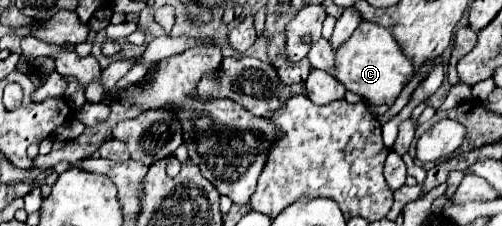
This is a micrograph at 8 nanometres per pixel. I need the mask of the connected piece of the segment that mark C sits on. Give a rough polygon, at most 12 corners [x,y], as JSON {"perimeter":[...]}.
{"perimeter":[[363,20],[335,54],[333,76],[391,106],[413,78],[393,28]]}

